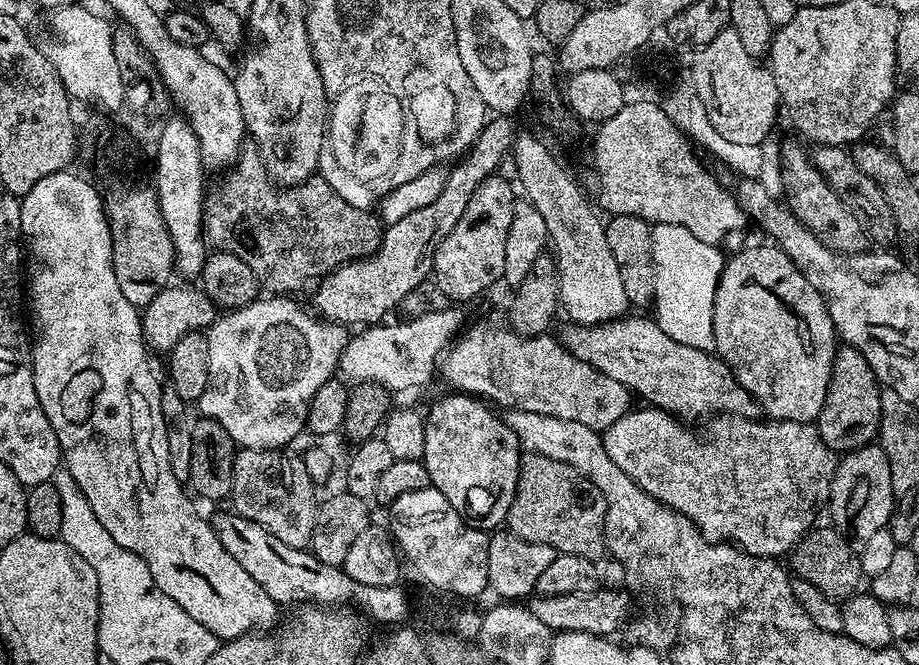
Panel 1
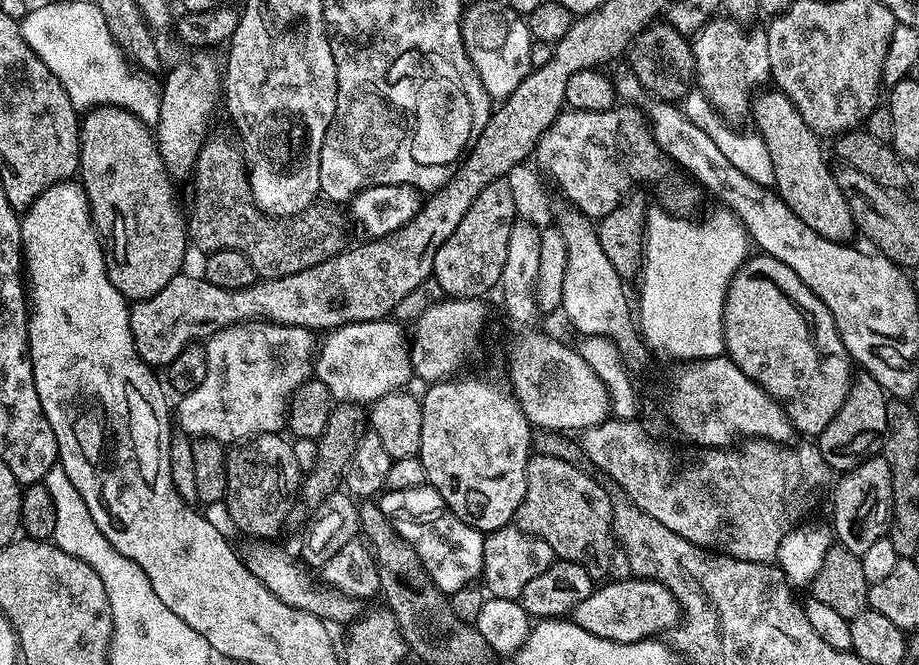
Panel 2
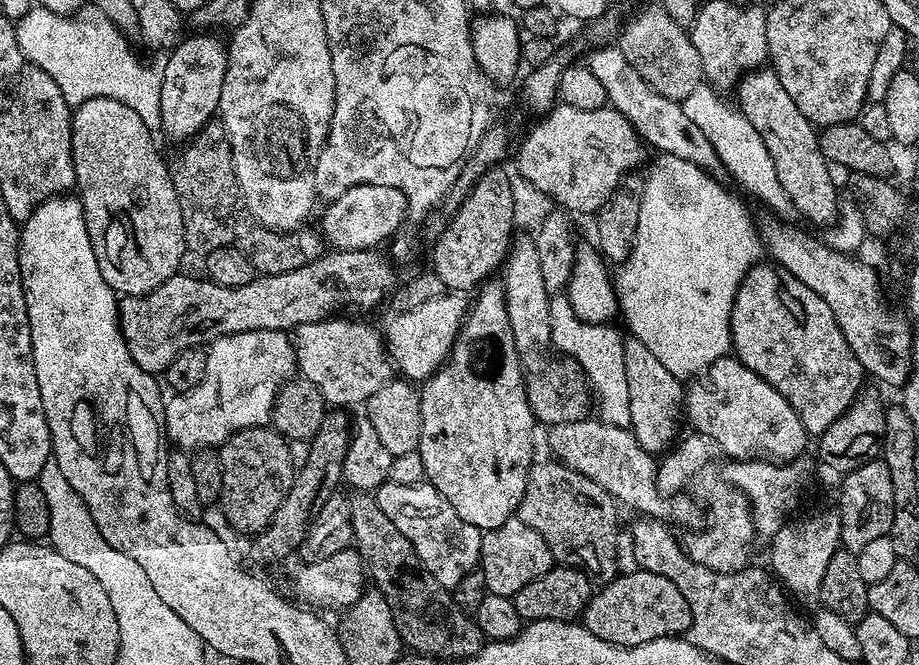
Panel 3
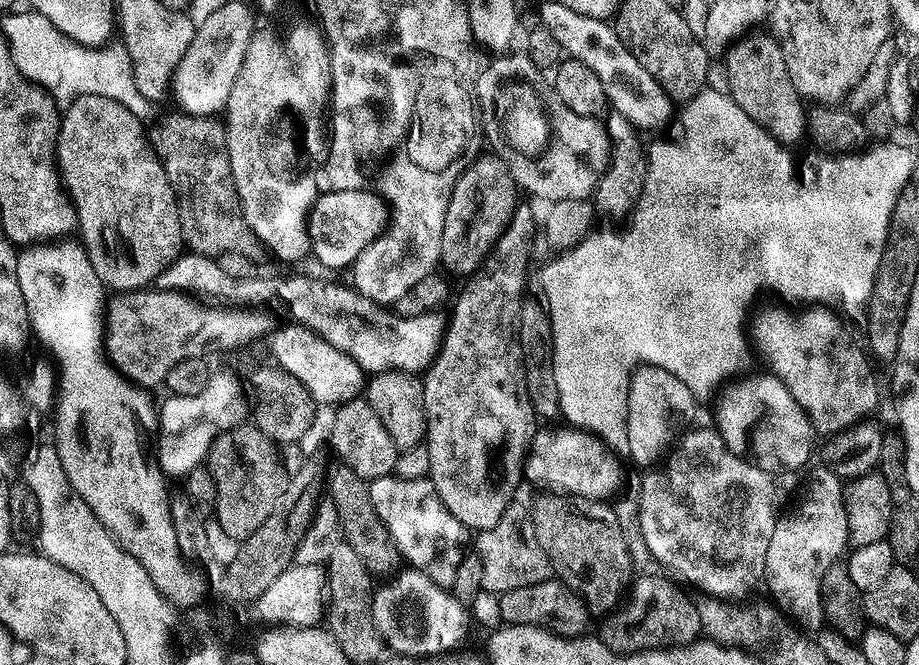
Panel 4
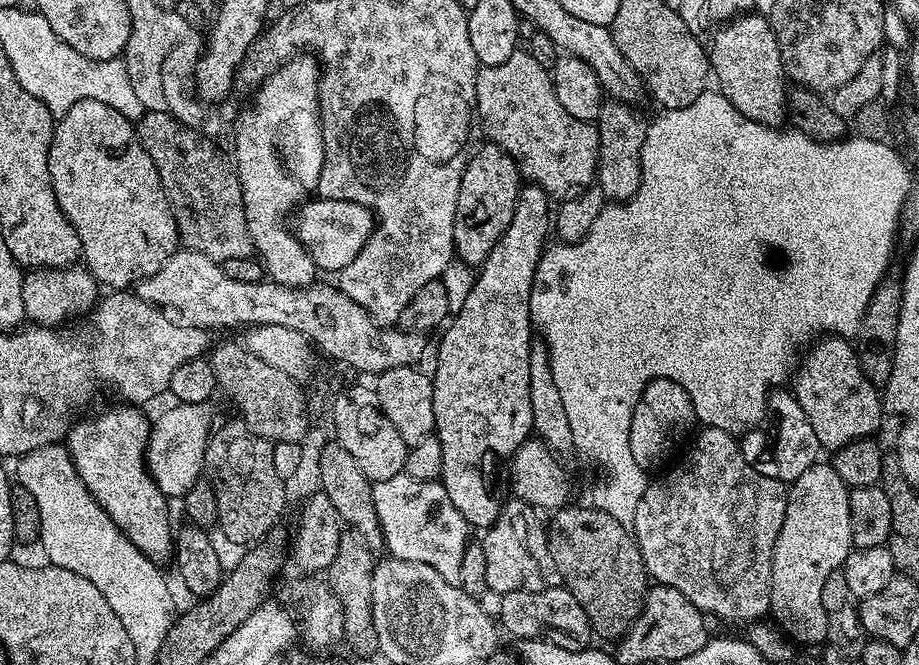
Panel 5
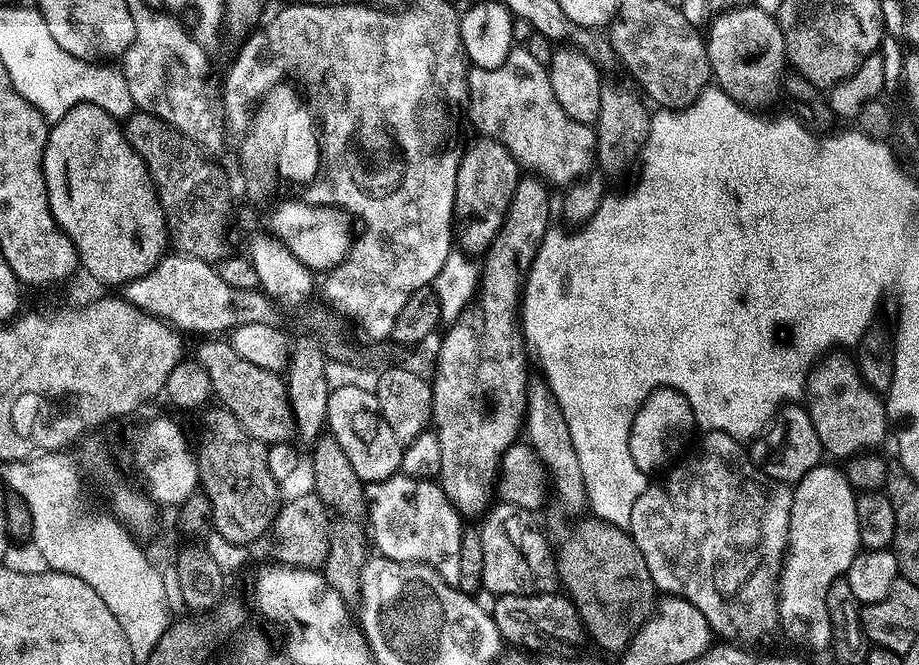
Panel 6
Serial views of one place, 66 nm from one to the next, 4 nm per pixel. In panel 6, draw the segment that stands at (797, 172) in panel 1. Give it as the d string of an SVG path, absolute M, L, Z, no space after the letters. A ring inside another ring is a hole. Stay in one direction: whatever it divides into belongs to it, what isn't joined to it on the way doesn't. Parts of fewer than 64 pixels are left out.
M729 8L712 17L706 28L708 61L715 83L730 98L745 106L768 104L782 84L780 70L786 66L780 21L760 8Z

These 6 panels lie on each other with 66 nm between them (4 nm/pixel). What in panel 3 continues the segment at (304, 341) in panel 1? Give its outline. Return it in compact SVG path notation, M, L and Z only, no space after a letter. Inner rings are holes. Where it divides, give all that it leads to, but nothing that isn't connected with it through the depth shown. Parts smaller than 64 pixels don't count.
M246 330L220 336L207 345L206 351L206 378L202 378L202 386L192 392L173 395L173 400L169 399L164 409L162 423L167 439L180 450L219 446L226 443L233 432L267 425L272 418L276 395L298 372L296 345L293 337L284 330Z

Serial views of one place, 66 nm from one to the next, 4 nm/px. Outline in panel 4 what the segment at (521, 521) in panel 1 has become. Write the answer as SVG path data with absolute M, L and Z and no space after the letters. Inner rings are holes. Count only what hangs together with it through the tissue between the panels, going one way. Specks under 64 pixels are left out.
M556 495L560 496L540 496L536 500L536 505L531 505L530 511L538 542L542 550L546 550L553 573L584 597L589 613L606 614L621 601L634 579L632 556L628 553L628 540L624 537L624 528L620 525L615 510L608 505L611 503L593 500L590 496Z

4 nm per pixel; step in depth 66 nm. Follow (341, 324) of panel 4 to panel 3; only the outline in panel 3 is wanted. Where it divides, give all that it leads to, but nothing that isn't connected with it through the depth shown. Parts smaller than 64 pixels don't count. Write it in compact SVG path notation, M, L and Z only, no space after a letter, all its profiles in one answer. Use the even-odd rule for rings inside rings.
M449 291L418 306L416 310L386 310L380 322L385 327L382 327L382 334L395 367L414 382L423 382L431 377L451 356L469 307L470 300L465 293Z

